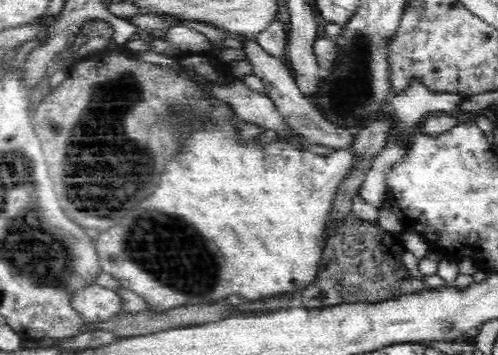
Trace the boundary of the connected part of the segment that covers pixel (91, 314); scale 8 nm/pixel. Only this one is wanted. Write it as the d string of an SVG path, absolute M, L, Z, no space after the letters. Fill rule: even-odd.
M95 282L72 289L66 302L70 303L71 310L74 310L74 314L78 314L81 320L93 323L106 320L108 316L121 311L120 296Z

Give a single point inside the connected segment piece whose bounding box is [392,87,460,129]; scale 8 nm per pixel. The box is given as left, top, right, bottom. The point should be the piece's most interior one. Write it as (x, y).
(410, 108)

